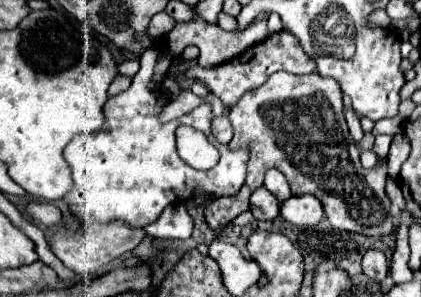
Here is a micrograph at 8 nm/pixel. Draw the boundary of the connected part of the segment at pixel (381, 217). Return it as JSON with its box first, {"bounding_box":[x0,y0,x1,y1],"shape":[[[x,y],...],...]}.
{"bounding_box":[206,73,396,237],"shape":[[[274,73],[260,89],[246,93],[238,101],[228,119],[234,137],[228,145],[250,147],[248,177],[238,195],[220,197],[206,205],[206,221],[212,229],[230,223],[236,215],[250,209],[250,195],[264,181],[268,169],[278,169],[290,183],[294,195],[310,193],[320,199],[324,213],[334,229],[384,237],[396,231],[386,195],[386,165],[364,169],[358,159],[358,147],[348,133],[344,121],[344,105],[340,85],[334,79],[324,79],[318,73],[290,75]]]}

